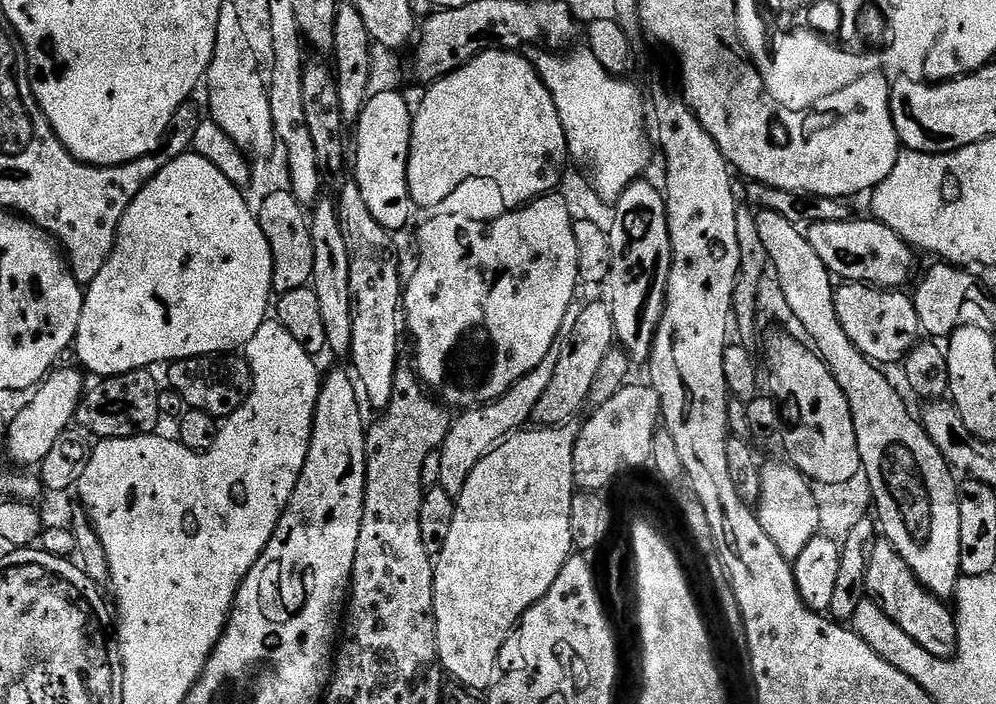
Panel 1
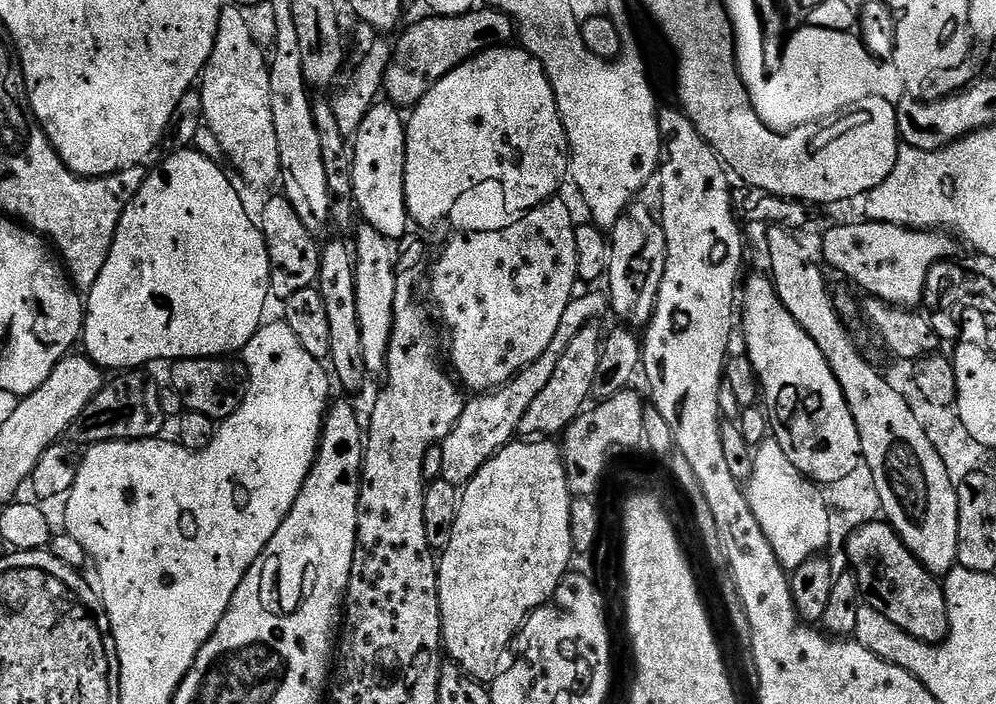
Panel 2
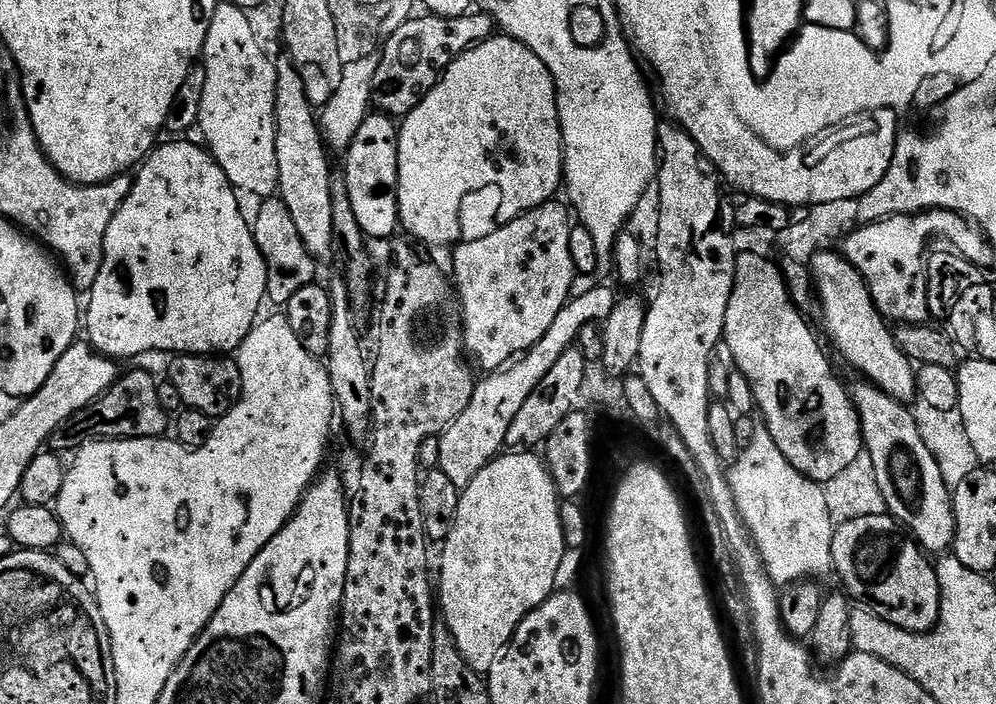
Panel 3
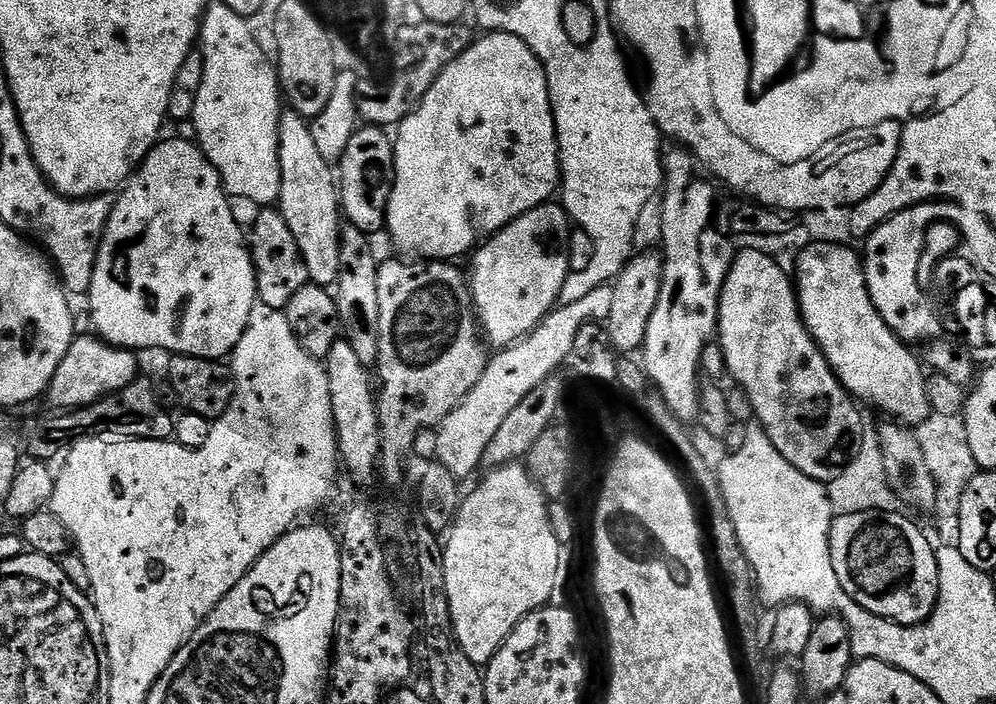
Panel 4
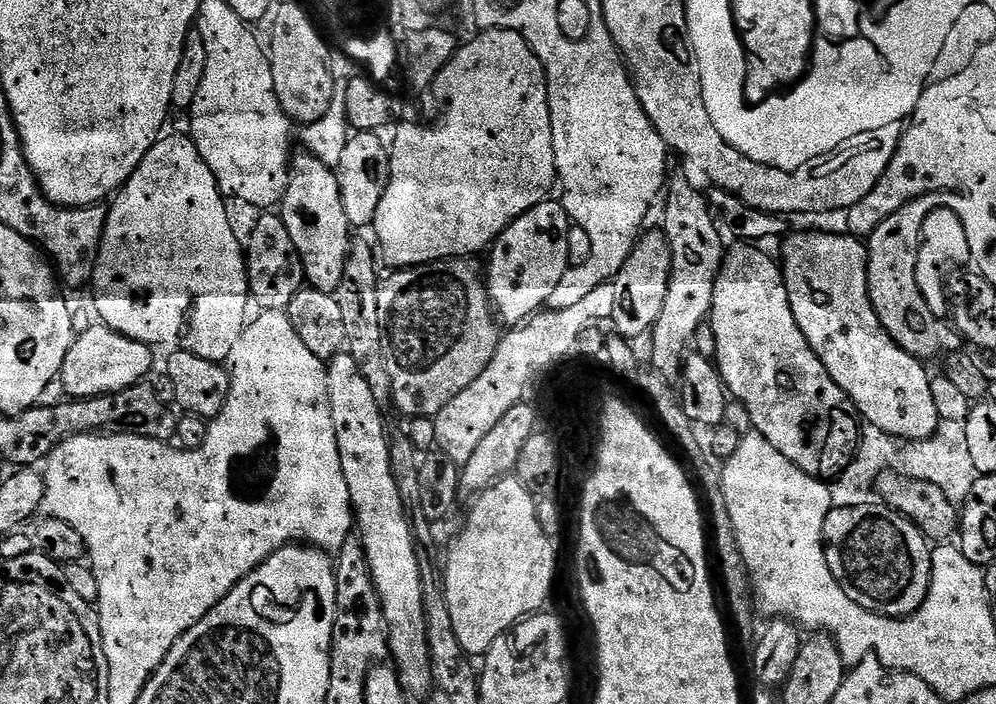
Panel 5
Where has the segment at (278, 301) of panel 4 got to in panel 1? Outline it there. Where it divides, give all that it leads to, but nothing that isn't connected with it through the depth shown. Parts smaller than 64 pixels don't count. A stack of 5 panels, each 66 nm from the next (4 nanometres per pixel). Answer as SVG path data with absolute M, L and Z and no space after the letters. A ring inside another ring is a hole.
M289 190L272 193L262 202L258 219L272 255L273 293L283 294L309 287L314 274L314 238L305 205L300 204Z

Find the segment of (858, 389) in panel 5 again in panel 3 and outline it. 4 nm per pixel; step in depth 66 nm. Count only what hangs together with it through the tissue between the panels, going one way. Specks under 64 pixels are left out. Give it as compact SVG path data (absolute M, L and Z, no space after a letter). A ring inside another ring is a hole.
M839 251L820 252L810 260L812 283L819 311L824 311L824 328L840 356L870 384L877 384L890 398L911 405L917 399L916 368L902 354L893 329L889 327L872 300L860 272Z

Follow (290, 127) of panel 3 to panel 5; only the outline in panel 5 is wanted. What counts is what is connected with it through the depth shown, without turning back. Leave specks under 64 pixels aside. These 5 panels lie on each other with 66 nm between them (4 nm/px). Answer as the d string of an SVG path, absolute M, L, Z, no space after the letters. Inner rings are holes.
M295 153L291 159L280 215L302 258L305 281L323 293L334 294L342 280L352 245L352 227L342 207L339 175L312 153L301 153Z

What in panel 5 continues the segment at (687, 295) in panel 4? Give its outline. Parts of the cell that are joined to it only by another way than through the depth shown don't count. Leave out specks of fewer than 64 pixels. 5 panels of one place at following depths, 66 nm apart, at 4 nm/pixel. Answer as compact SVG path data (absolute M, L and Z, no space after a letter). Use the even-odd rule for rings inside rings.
M676 180L667 185L667 196L662 231L672 251L672 273L669 275L669 289L666 291L662 314L650 331L650 364L666 379L675 381L681 375L684 357L689 351L694 332L709 319L712 311L714 282L720 277L726 243L703 191L700 193L688 180Z

